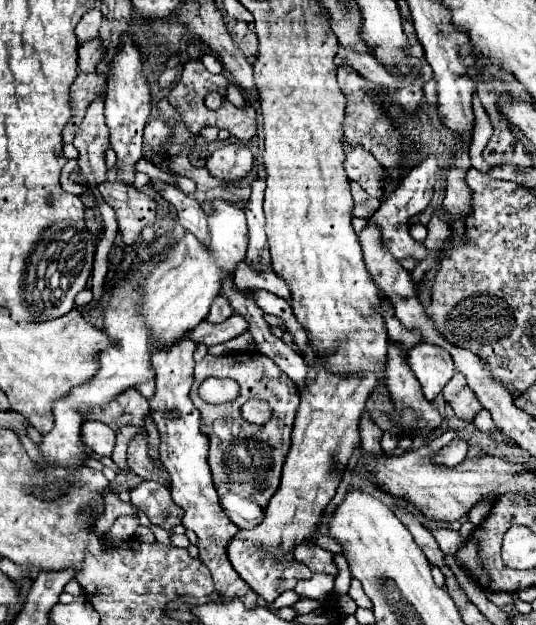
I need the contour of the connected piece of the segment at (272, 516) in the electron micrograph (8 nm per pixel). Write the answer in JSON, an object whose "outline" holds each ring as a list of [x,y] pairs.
{"outline":[[[322,362],[310,366],[308,374],[310,386],[306,386],[306,394],[302,394],[292,448],[284,462],[280,488],[268,504],[268,514],[252,530],[238,530],[226,548],[234,570],[266,602],[294,588],[298,580],[312,576],[308,566],[294,562],[292,548],[298,542],[310,540],[320,522],[320,514],[334,498],[348,458],[360,444],[360,416],[364,402],[374,390],[374,374],[364,374],[362,378],[334,378],[334,374],[322,370]]]}

